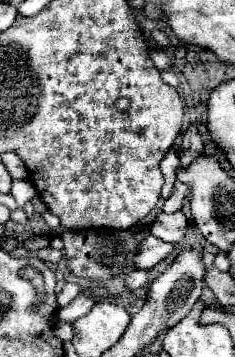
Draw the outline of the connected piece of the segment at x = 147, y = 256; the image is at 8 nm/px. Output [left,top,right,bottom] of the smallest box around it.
[135,236,173,270]

